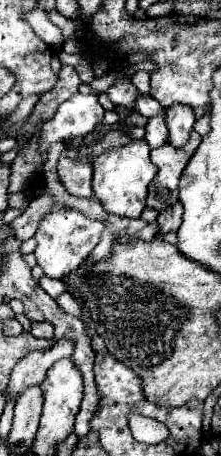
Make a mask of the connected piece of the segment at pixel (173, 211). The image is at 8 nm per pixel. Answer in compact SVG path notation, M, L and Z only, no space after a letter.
M175 203L173 207L167 207L165 211L161 211L157 217L157 223L161 223L161 235L157 239L161 239L163 233L177 231L181 221L183 221L181 217L183 217L183 205L181 203Z

